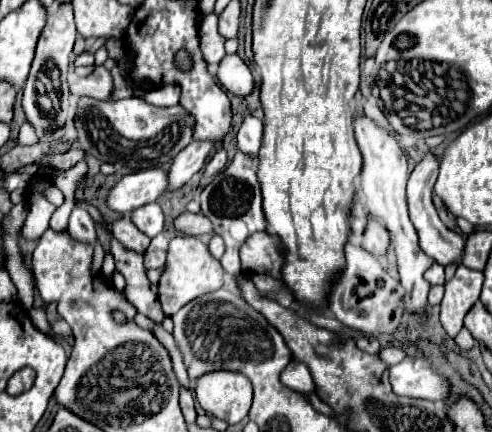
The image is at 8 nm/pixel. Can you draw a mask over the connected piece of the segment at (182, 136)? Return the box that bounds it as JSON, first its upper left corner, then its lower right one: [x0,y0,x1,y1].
[75,96,193,170]

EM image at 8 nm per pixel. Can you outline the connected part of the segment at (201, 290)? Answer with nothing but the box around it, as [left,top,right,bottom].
[157,236,225,316]

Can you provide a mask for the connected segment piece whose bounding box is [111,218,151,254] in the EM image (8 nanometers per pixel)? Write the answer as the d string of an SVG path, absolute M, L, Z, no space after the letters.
M129 218L117 220L117 222L111 226L111 230L113 230L113 238L115 238L123 248L129 248L129 250L133 250L133 252L137 252L137 254L145 254L149 242L151 242L141 230L135 228L135 224L133 224Z

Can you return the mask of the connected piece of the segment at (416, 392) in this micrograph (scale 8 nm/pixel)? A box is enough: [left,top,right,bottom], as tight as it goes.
[391,358,451,402]

